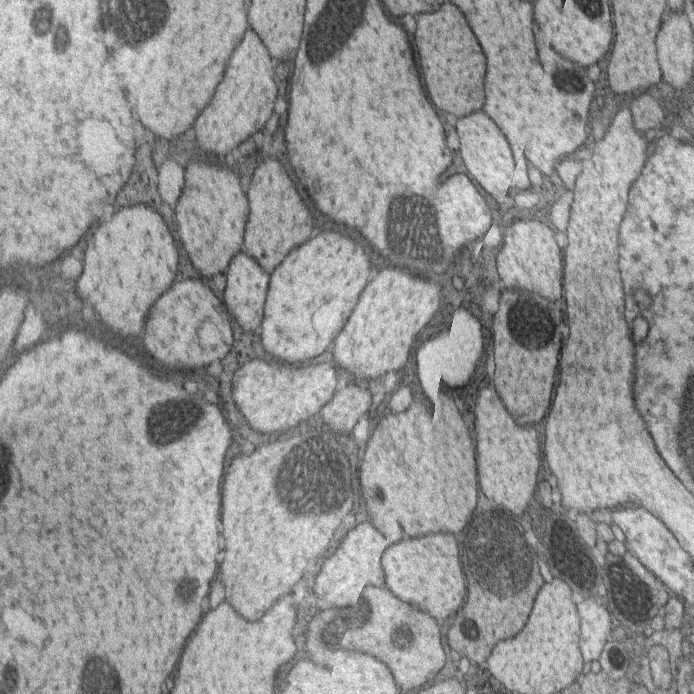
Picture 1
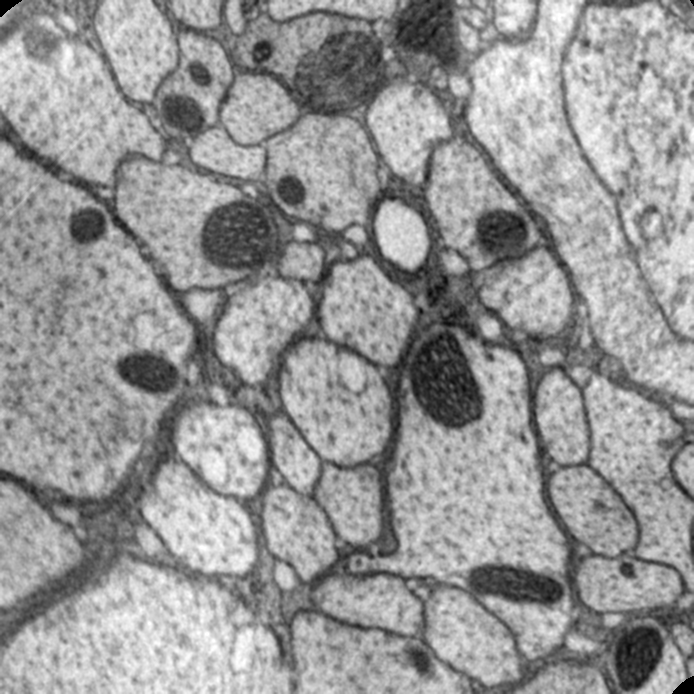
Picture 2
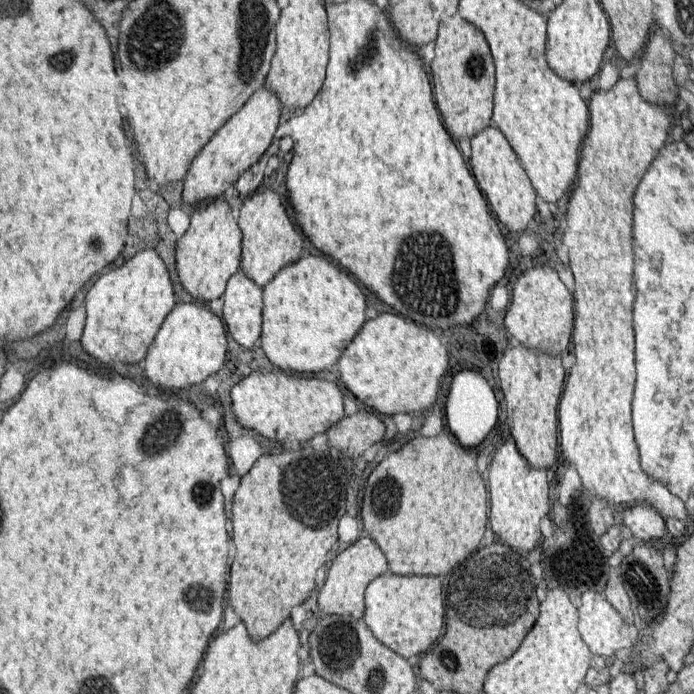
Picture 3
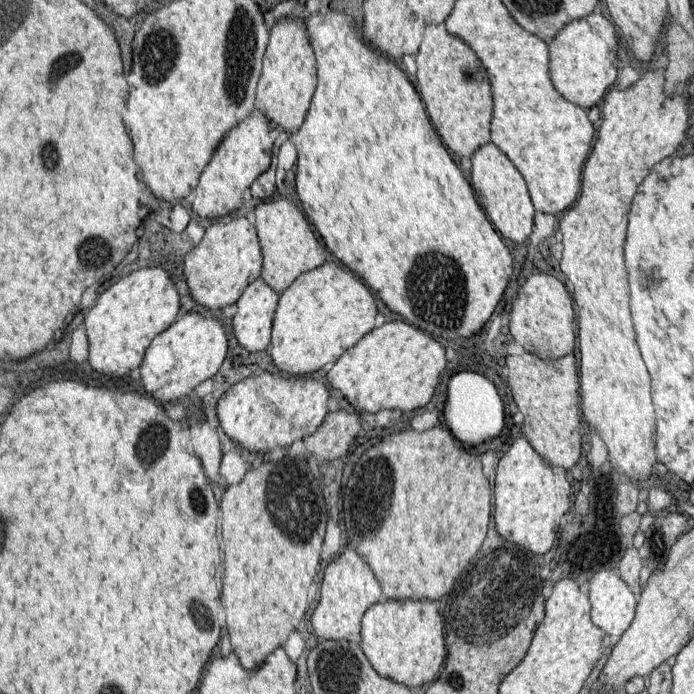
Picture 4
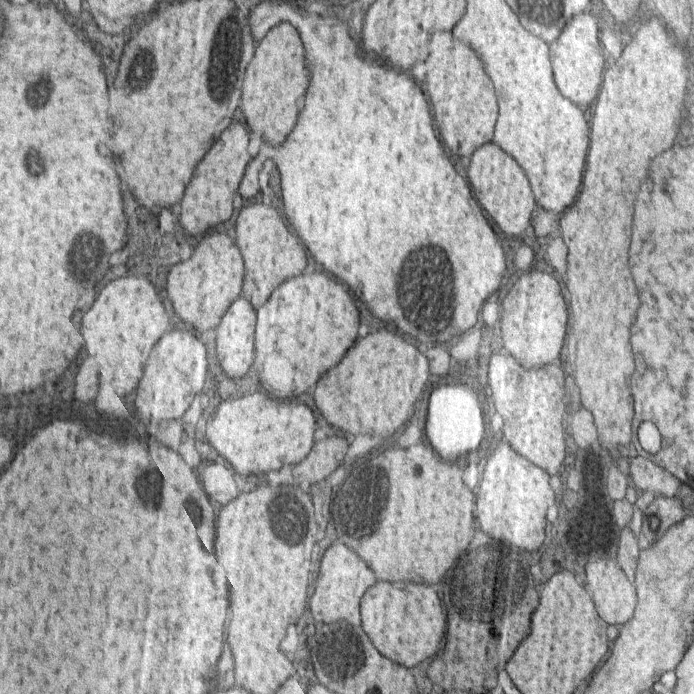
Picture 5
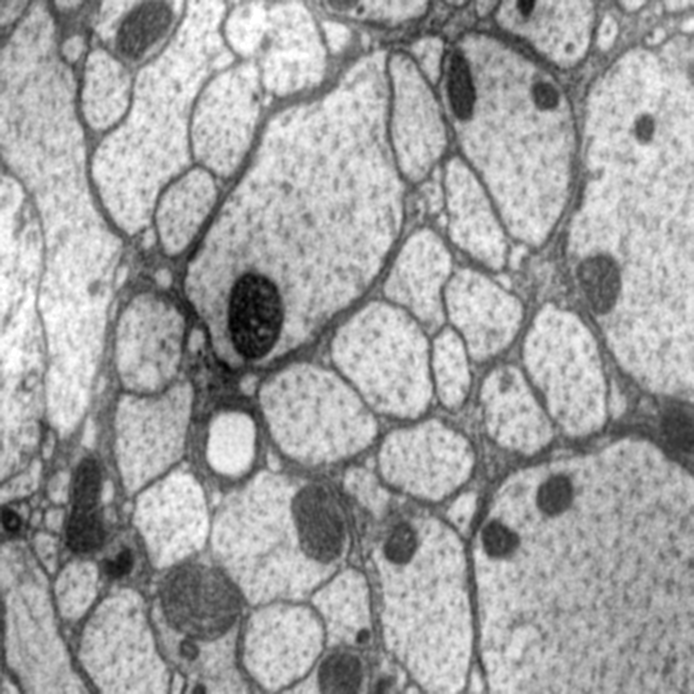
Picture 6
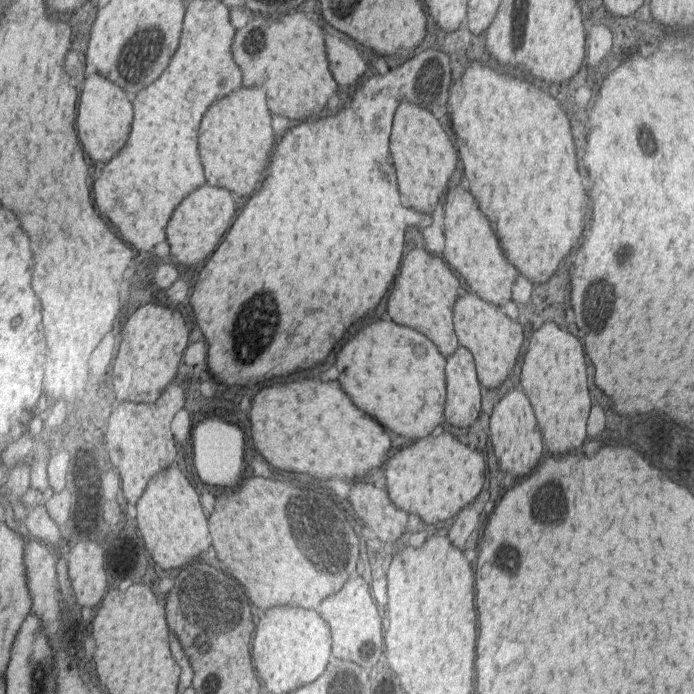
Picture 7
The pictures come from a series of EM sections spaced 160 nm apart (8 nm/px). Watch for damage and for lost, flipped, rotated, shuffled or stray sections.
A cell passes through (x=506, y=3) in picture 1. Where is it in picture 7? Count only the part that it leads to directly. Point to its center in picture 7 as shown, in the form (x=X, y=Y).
(x=159, y=165)

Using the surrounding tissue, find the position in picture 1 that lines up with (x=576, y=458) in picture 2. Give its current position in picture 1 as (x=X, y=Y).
(x=476, y=129)

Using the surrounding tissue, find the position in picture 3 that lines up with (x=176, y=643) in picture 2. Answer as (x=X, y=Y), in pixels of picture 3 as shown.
(x=49, y=217)

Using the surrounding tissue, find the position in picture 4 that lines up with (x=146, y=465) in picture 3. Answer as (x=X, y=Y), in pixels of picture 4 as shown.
(x=146, y=456)

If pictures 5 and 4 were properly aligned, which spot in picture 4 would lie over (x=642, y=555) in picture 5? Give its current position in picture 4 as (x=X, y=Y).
(x=654, y=558)

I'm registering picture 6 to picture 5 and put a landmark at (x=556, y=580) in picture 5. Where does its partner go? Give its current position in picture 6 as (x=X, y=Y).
(x=129, y=592)

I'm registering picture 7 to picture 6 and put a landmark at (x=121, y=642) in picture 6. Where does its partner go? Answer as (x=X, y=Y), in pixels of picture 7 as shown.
(x=136, y=636)

